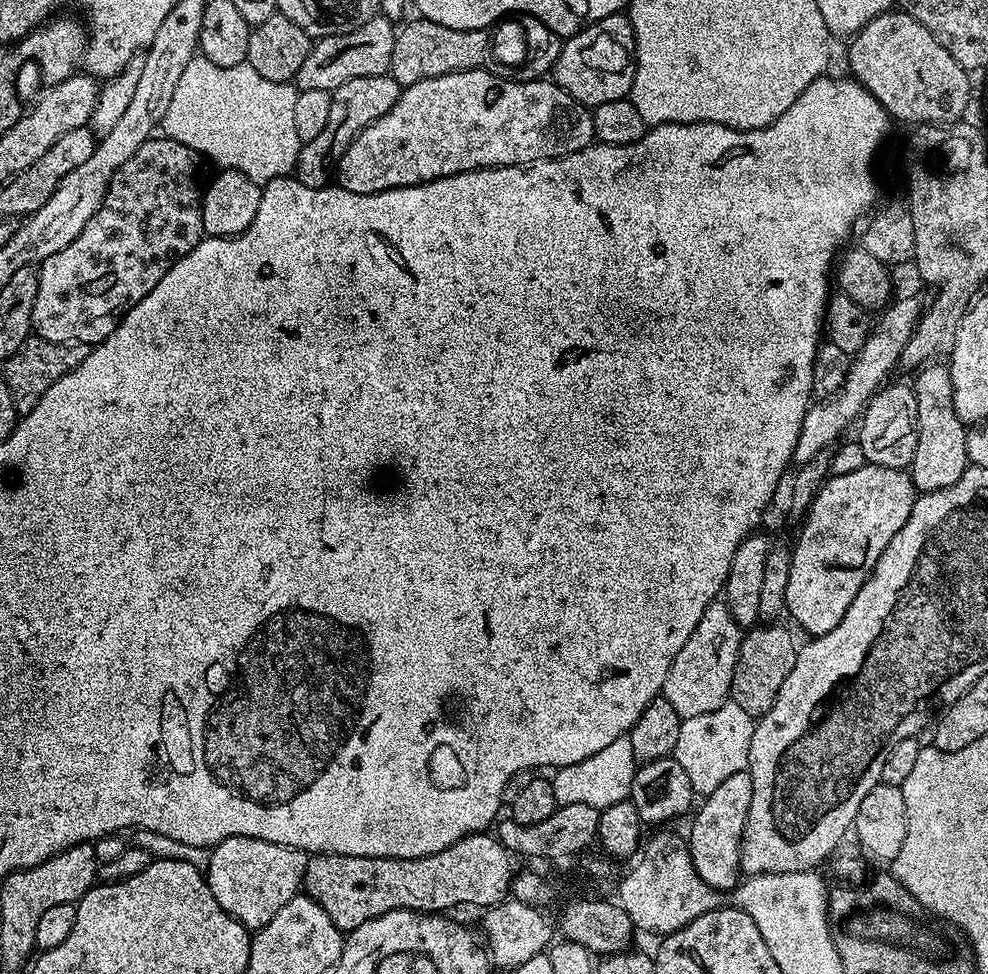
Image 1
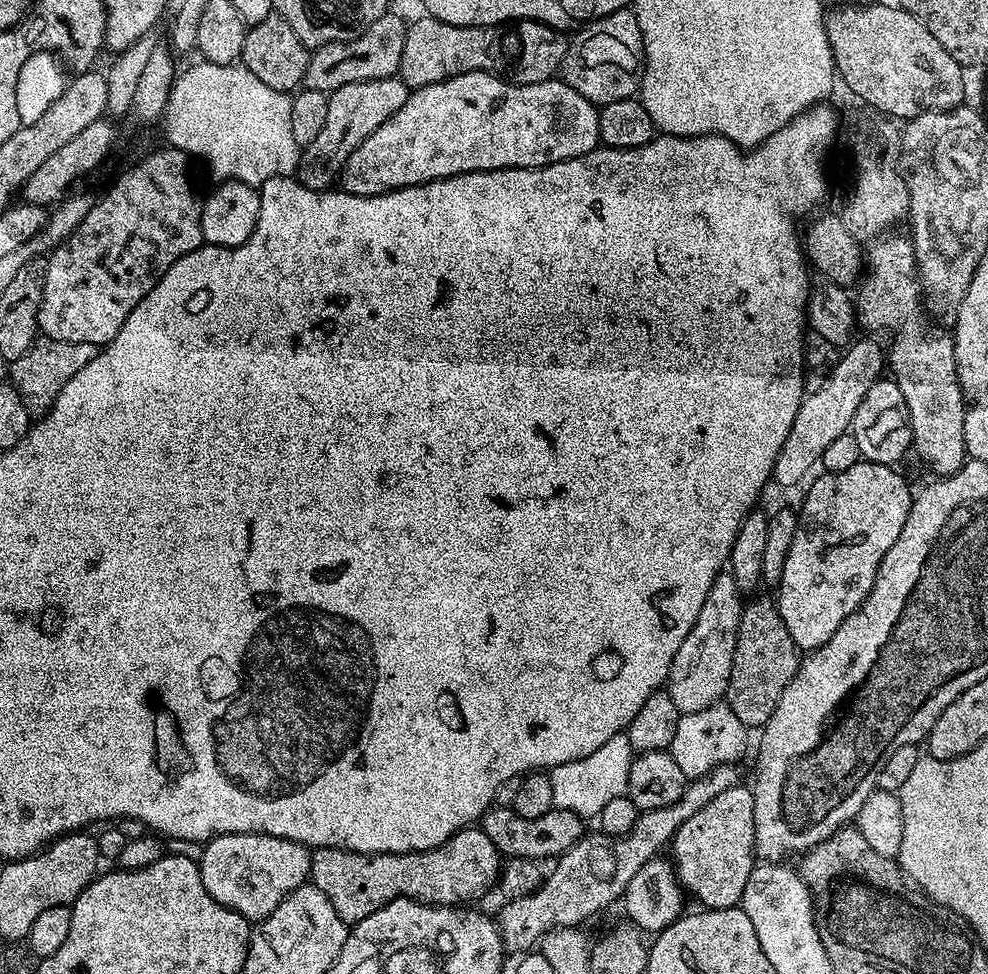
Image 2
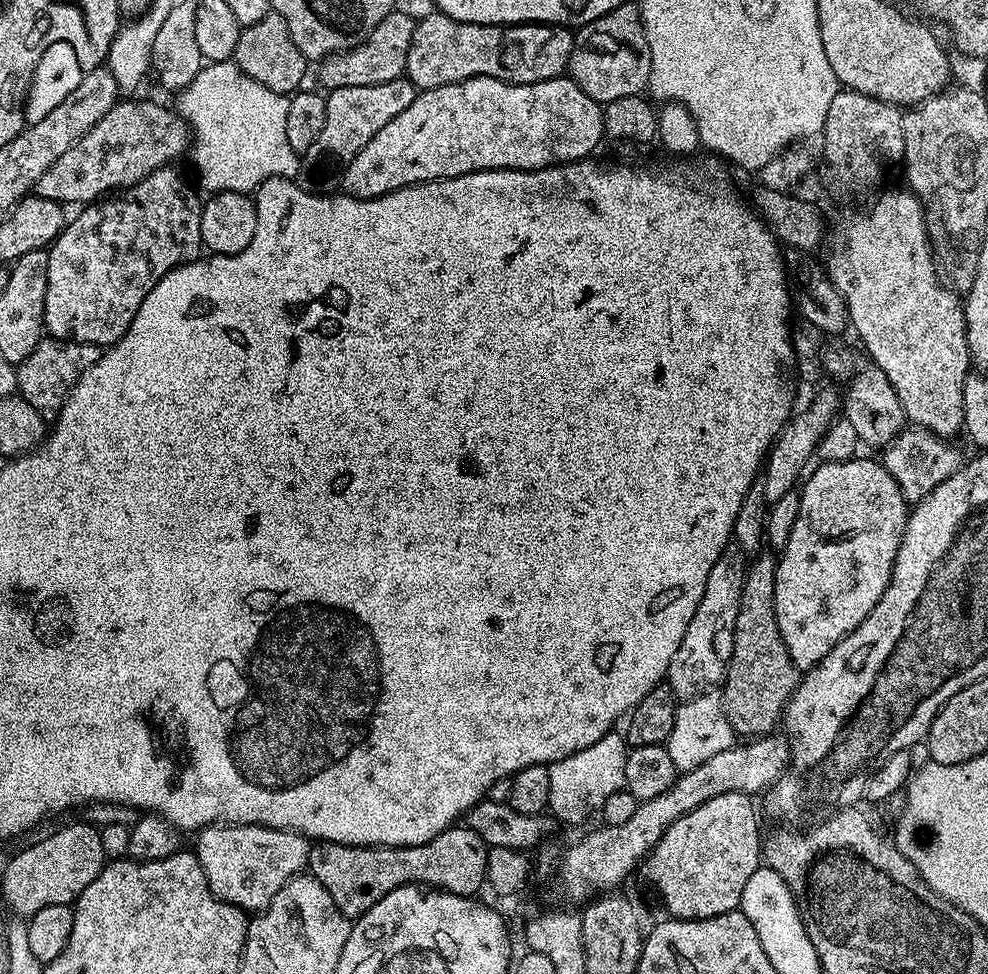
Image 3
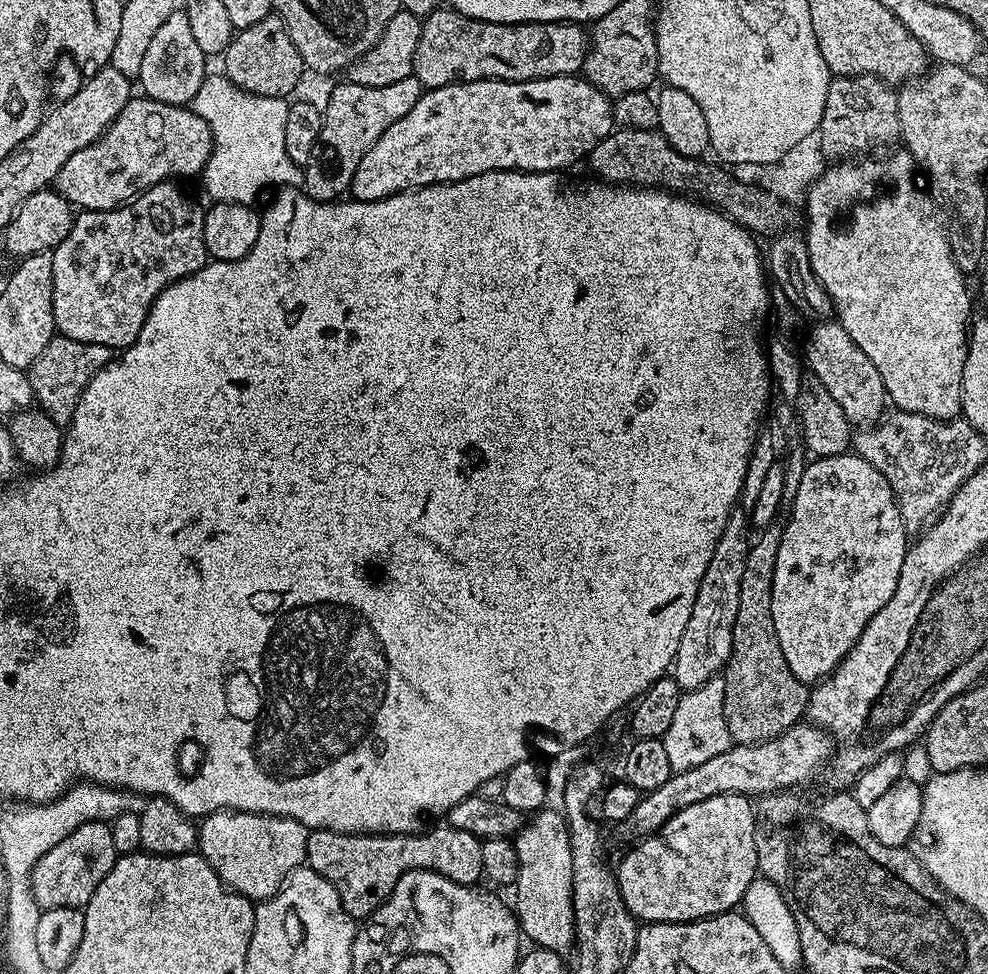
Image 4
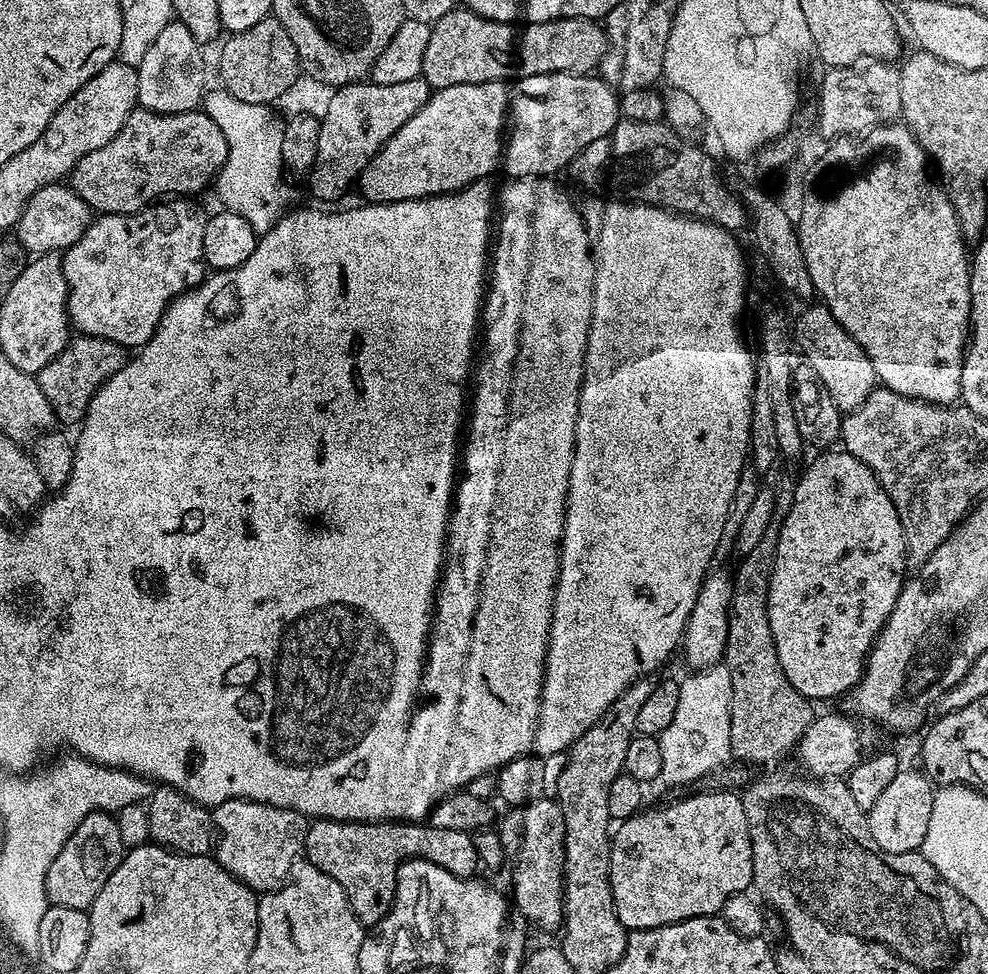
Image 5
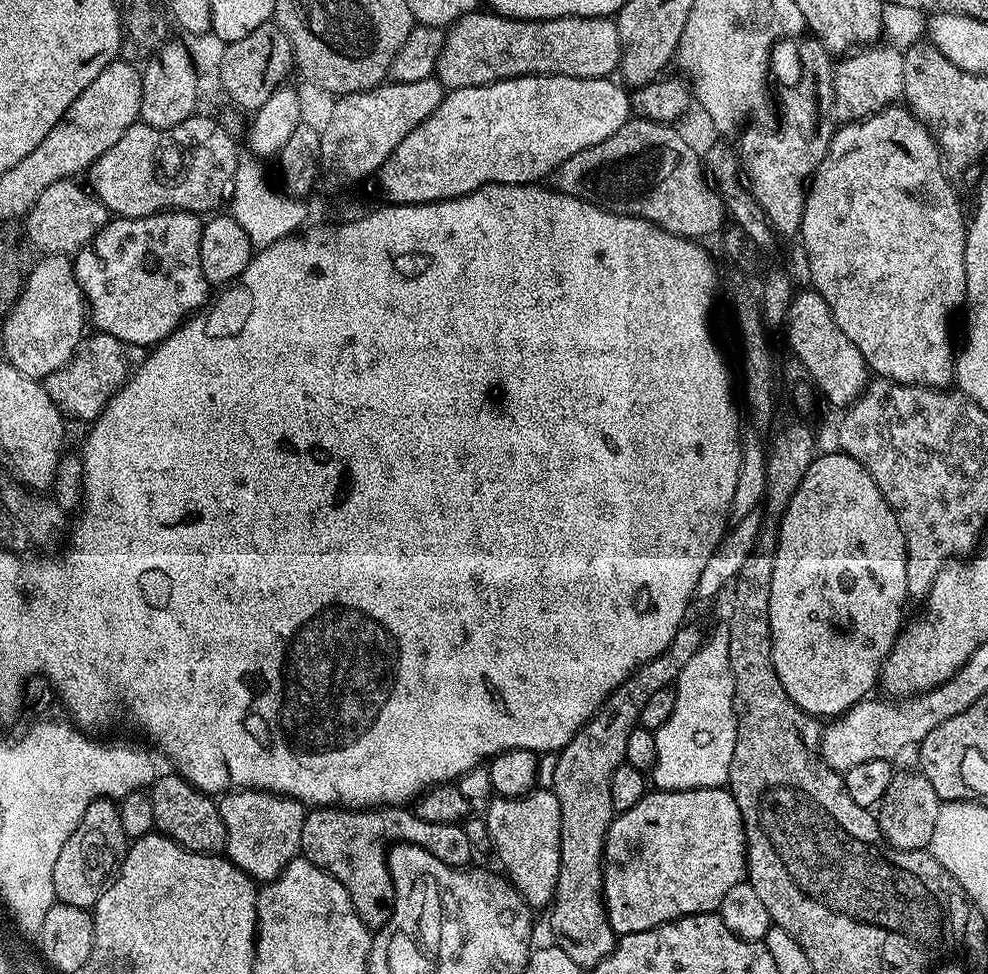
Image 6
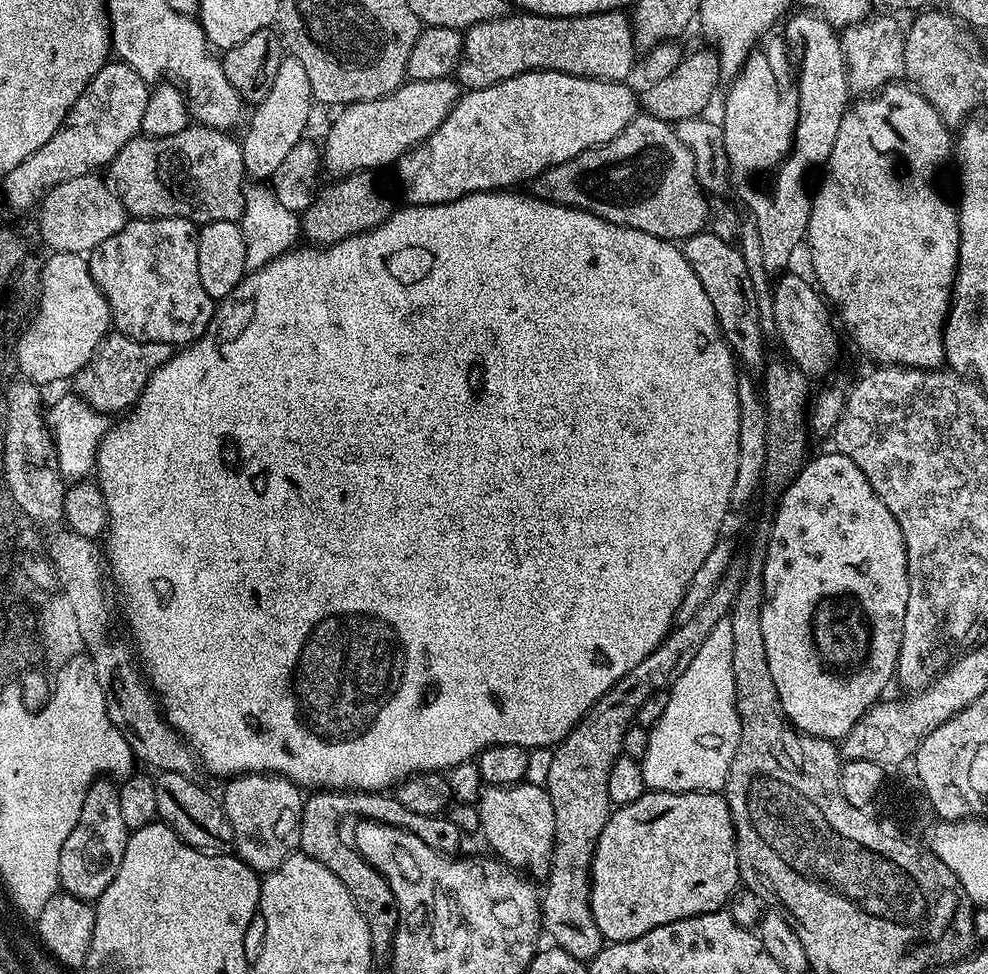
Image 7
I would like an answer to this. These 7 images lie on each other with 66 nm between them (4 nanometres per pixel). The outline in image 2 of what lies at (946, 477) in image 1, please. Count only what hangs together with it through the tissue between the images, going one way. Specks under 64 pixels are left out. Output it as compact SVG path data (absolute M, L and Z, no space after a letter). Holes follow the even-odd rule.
M892 235L880 236L867 249L866 275L859 281L860 293L854 296L856 314L861 325L896 328L892 348L890 344L886 352L886 364L891 379L895 380L898 390L902 390L902 398L906 398L914 452L920 455L921 462L930 471L936 472L932 474L937 477L949 476L966 463L966 397L958 378L956 341L940 329L943 327L939 323L930 319L922 303L922 285L918 279L915 248L911 239L907 235Z

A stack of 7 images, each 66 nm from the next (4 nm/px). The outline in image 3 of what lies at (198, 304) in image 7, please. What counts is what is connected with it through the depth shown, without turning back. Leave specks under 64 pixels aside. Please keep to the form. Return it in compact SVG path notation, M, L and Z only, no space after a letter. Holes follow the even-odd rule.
M176 166L159 168L154 170L142 182L138 182L133 188L123 189L119 194L111 198L101 199L99 202L90 204L79 209L76 217L65 223L60 237L47 249L48 254L48 277L46 278L46 306L44 307L44 326L47 335L54 340L73 340L74 342L86 342L97 346L111 346L119 342L126 334L126 330L134 322L134 314L138 314L138 306L142 306L142 298L154 290L154 286L170 270L174 270L179 264L189 264L197 259L202 252L202 222L200 210L202 207L201 197L196 197L188 189L182 173Z

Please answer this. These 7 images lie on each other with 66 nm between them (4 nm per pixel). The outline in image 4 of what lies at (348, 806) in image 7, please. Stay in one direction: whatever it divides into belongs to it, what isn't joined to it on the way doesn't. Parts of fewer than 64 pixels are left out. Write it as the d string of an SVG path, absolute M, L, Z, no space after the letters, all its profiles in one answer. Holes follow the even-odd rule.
M447 826L431 828L406 834L354 834L318 828L308 833L304 859L307 867L322 874L338 890L346 914L363 922L388 901L394 886L398 886L398 878L410 870L430 870L459 884L481 883L484 870L480 837Z

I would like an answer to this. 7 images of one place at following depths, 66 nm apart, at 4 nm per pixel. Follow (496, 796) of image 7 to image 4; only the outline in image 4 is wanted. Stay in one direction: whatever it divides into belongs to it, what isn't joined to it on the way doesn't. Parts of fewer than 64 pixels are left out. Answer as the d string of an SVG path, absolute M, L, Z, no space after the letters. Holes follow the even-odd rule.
M543 808L517 832L514 843L518 862L514 911L521 933L537 947L567 955L573 949L576 939L573 851L570 849L567 817L559 809Z

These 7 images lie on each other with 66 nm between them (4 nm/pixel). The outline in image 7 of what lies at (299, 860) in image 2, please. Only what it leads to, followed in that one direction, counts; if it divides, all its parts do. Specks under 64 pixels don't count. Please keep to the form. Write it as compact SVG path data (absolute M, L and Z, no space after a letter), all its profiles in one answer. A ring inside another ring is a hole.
M246 772L242 776L233 776L227 781L222 795L224 813L234 826L234 852L245 860L258 874L273 872L285 858L300 847L300 823L305 797L299 784L292 783L285 776L274 776L266 772Z

